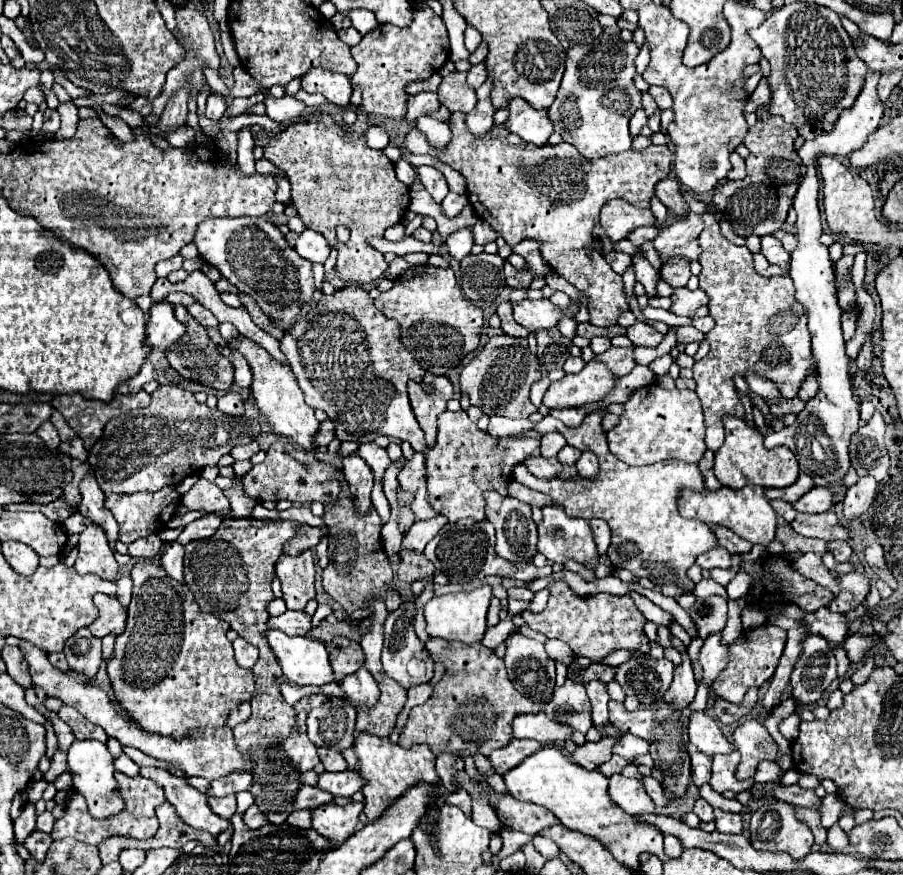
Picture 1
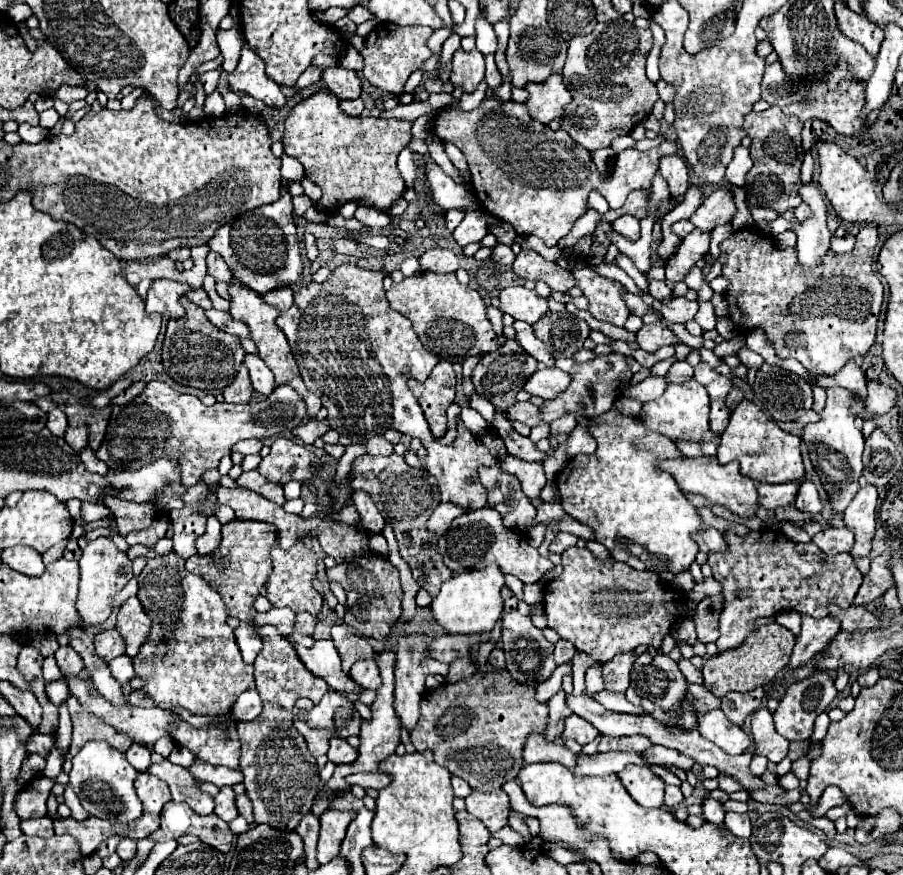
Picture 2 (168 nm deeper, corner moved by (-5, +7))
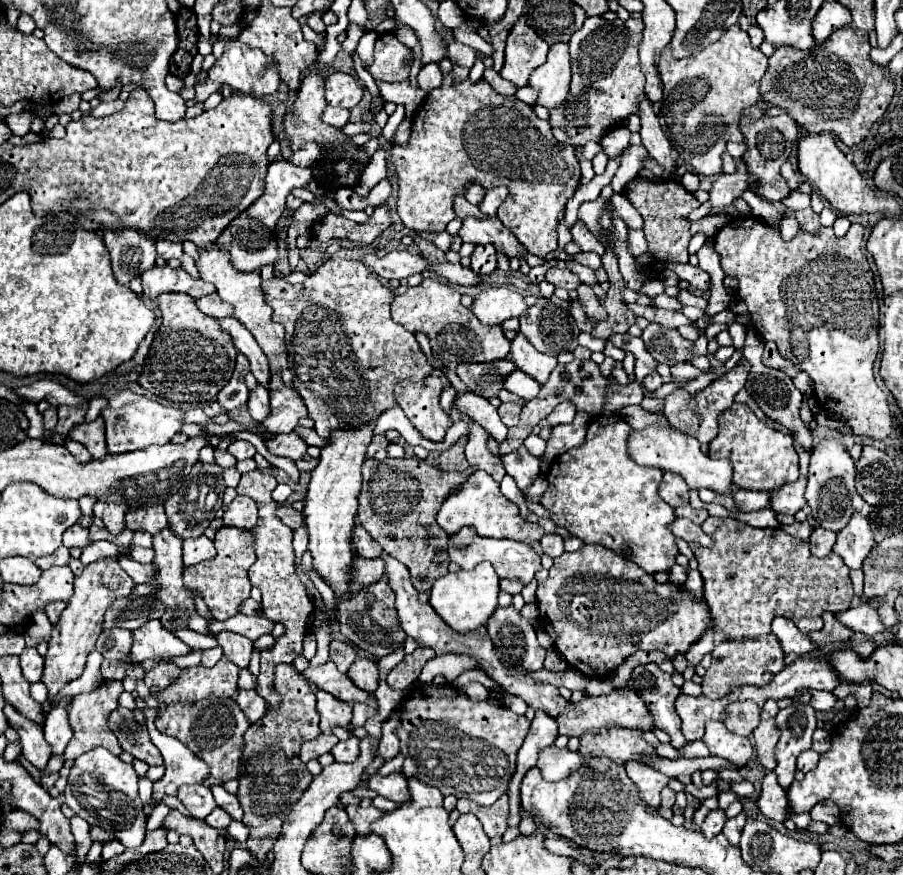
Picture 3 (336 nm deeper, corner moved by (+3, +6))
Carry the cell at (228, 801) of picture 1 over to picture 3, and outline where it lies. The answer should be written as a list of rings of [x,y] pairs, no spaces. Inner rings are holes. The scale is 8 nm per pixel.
[[[216,806],[208,816],[206,816],[206,822],[210,824],[210,826],[214,826],[214,828],[228,828],[228,824],[232,822],[232,818],[230,818],[230,814],[226,814],[220,806]]]

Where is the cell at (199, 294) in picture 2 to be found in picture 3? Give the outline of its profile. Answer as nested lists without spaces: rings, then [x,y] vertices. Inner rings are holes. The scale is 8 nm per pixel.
[[[208,294],[196,300],[196,306],[212,318],[224,318],[224,316],[232,316],[230,306],[224,306],[224,302],[218,298],[218,294]]]

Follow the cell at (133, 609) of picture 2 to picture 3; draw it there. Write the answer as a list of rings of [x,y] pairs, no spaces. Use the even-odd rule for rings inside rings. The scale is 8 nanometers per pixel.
[[[148,620],[140,628],[132,630],[132,638],[134,642],[130,660],[134,662],[142,662],[148,658],[172,658],[190,652],[190,646],[186,646],[172,632],[164,630],[160,620]]]

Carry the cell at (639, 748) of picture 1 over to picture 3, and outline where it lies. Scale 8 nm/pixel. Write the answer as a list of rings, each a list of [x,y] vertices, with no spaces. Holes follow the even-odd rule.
[[[610,728],[600,730],[598,734],[584,734],[580,738],[580,754],[606,756],[610,760],[638,760],[642,754],[654,756],[654,748],[644,742],[638,730],[628,728]]]

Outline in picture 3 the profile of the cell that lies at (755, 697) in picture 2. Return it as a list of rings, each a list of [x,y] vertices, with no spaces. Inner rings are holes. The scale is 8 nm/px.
[[[754,700],[730,702],[728,708],[724,708],[724,726],[738,736],[750,736],[760,720],[758,712],[760,708]]]

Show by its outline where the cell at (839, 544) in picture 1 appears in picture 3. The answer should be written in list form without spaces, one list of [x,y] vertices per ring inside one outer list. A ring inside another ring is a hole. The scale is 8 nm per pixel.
[[[816,528],[810,536],[810,550],[814,556],[818,558],[824,558],[832,552],[834,548],[834,542],[836,542],[836,532],[832,530],[824,530],[824,528]]]

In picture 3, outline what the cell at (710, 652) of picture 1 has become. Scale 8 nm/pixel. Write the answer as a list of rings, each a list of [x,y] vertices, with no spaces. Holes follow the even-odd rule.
[[[710,516],[702,530],[714,540],[714,546],[704,548],[698,544],[690,544],[698,564],[700,574],[704,578],[704,600],[710,608],[710,616],[714,622],[714,630],[722,632],[730,640],[742,638],[760,638],[770,632],[770,622],[776,616],[790,618],[802,632],[820,630],[824,612],[840,612],[850,608],[850,600],[854,596],[852,582],[848,576],[848,566],[838,558],[838,554],[830,554],[826,558],[816,558],[808,542],[802,542],[782,528],[754,528],[742,524],[734,518],[714,518]]]

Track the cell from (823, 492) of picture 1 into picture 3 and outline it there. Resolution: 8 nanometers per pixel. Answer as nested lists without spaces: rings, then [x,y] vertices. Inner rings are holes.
[[[798,478],[796,482],[788,482],[780,486],[770,496],[772,510],[784,512],[784,514],[796,514],[806,504],[804,490],[806,490],[806,478]]]

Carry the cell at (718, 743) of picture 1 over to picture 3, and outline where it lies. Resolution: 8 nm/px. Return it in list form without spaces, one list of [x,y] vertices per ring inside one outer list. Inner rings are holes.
[[[710,720],[706,722],[706,732],[702,736],[704,744],[708,746],[710,754],[728,758],[730,762],[738,766],[746,766],[746,762],[752,758],[752,744],[748,738],[742,738],[738,734],[732,734],[726,730],[724,722]]]

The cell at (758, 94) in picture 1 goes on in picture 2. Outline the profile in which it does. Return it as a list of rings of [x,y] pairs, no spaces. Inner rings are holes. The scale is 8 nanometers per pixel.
[[[776,61],[766,67],[764,79],[762,79],[762,99],[770,105],[778,105],[786,115],[796,115],[802,121],[810,119],[822,119],[826,121],[838,135],[846,137],[862,137],[864,131],[870,129],[868,117],[862,117],[862,105],[864,105],[864,83],[862,81],[850,81],[846,77],[846,61],[838,65],[838,69],[830,69],[818,85],[810,85],[806,93],[798,93],[798,85],[786,77],[786,71],[782,69],[782,63]]]

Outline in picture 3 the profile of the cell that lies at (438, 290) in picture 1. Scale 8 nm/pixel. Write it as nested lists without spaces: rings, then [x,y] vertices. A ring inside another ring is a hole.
[[[424,278],[418,286],[410,286],[404,294],[394,296],[392,318],[400,322],[406,330],[418,334],[424,332],[430,340],[434,358],[442,362],[492,362],[508,356],[510,342],[506,340],[500,326],[482,324],[472,310],[460,304],[460,292],[438,278]]]

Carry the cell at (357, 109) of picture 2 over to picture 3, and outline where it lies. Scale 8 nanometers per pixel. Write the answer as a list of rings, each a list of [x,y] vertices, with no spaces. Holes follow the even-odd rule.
[[[328,106],[328,108],[324,110],[324,114],[322,114],[322,120],[324,120],[326,124],[330,124],[330,126],[342,128],[342,126],[346,126],[348,120],[350,120],[350,110]]]

